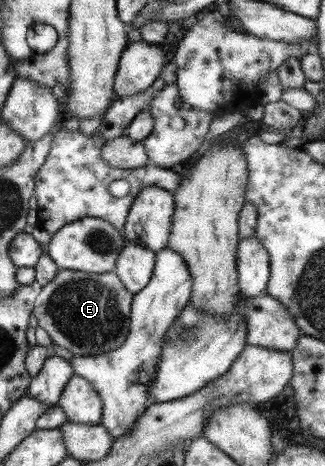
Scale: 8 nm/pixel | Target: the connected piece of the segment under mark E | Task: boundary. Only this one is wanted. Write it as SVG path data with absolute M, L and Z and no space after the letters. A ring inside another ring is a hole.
M58 269L54 278L40 288L31 314L35 316L37 326L47 333L55 346L61 346L75 356L97 356L115 350L124 343L130 323L131 301L132 294L123 288L115 272L95 274Z

